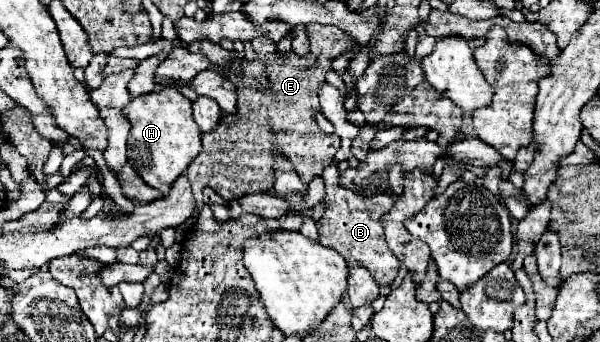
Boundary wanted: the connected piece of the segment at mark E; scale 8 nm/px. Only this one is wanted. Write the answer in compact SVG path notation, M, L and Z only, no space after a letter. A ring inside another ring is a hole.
M164 18L162 22L162 38L173 39L173 49L165 62L157 68L157 82L188 82L201 70L213 68L223 78L229 78L237 88L237 112L221 116L215 130L203 134L203 150L187 168L187 178L193 186L193 194L197 204L193 218L199 215L204 206L203 188L215 188L225 200L237 200L245 194L265 192L271 190L275 184L275 170L273 162L277 158L277 150L281 158L293 164L295 172L299 174L303 184L309 184L311 178L321 174L325 166L333 160L335 152L339 150L339 136L325 134L317 124L317 114L321 112L319 106L319 88L325 84L325 76L331 70L331 64L343 52L357 54L361 46L349 38L345 32L325 32L323 24L307 24L307 38L311 42L309 54L297 52L271 52L271 54L257 54L255 60L247 60L233 54L233 60L241 62L241 74L233 68L217 68L209 62L203 52L187 52L178 40L173 22Z

